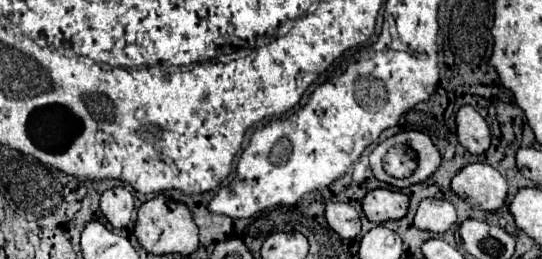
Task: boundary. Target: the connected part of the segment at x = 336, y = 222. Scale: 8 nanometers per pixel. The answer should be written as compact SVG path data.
M328 203L326 221L342 239L354 239L362 227L358 211L348 203Z

